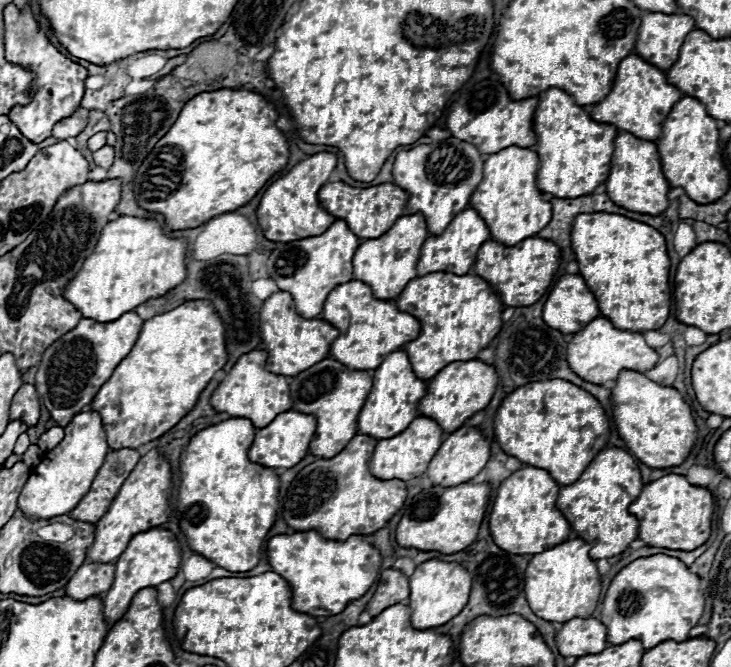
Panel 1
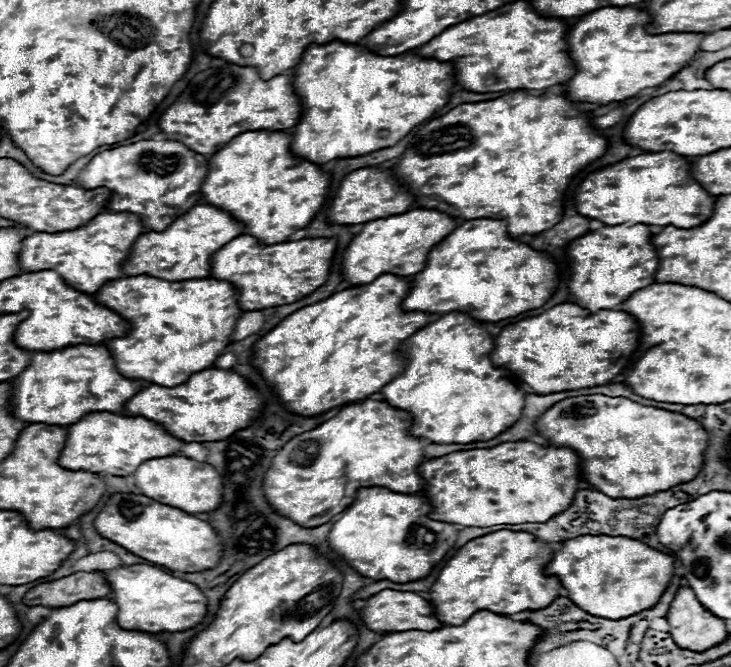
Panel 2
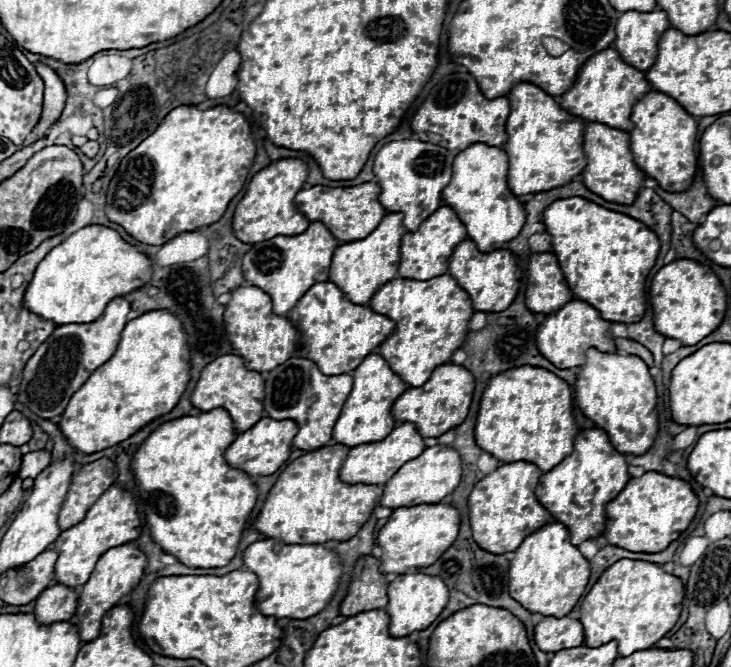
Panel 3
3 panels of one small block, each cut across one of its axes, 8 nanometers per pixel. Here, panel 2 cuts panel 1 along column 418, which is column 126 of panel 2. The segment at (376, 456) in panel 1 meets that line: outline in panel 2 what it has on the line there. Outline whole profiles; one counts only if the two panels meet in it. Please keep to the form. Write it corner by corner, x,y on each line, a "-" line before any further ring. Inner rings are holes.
90,412
74,424
66,426
66,442
58,464
66,470
86,470
94,474
130,476
134,470
150,460
178,454
182,440
172,438
162,426
140,416
118,416
112,412

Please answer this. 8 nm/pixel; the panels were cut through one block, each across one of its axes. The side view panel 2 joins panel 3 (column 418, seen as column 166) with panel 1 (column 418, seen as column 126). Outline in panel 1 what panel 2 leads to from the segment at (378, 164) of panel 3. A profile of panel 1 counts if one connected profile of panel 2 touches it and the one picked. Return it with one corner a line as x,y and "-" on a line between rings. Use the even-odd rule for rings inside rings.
446,138
434,144
420,144
416,148
398,152
392,178
396,186
410,194
404,214
422,214
426,218
428,232
442,234
452,218
468,208
468,198
482,178
482,164
484,156
474,146
468,146
456,138

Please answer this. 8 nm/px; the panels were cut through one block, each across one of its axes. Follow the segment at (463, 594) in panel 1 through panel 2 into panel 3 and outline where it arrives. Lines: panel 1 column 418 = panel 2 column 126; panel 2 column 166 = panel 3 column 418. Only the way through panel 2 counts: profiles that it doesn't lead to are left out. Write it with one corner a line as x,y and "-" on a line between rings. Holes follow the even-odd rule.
400,574
388,584
388,606
386,612
390,616
388,630
392,636
408,636
416,630
426,630
438,614
444,610
448,602
448,588
440,578
432,578
426,574

